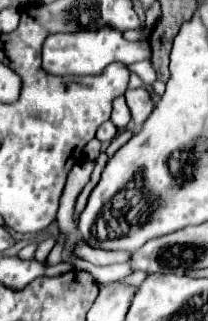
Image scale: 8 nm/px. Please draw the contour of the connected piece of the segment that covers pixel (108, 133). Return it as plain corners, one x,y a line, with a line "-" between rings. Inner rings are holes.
105,121
105,123
99,127
99,131
97,131
97,139
99,139
101,143
111,141
115,135
117,135
117,127
115,127
111,121

